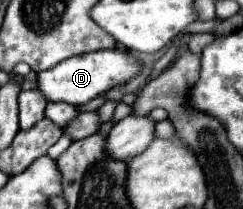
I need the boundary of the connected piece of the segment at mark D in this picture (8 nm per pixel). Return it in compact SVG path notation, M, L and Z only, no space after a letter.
M118 47L92 51L80 57L70 57L48 71L42 71L38 75L38 89L42 91L46 101L66 101L70 105L82 105L110 91L112 87L128 83L140 73L140 67L142 63L130 51L122 51Z

